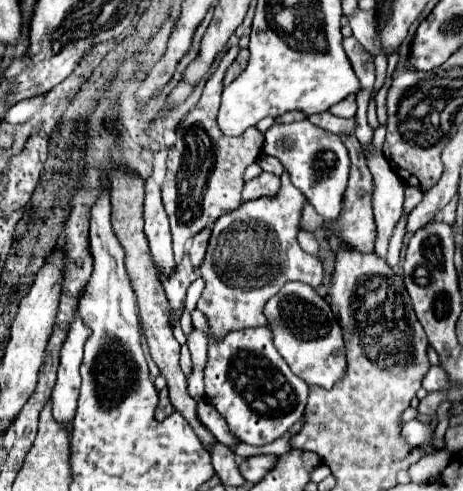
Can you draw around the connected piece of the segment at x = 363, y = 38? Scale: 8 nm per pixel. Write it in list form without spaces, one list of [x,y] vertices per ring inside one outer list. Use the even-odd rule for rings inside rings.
[[[357,10],[355,16],[349,16],[349,26],[353,30],[353,36],[361,42],[361,46],[375,58],[375,30],[377,30],[377,12],[375,10],[369,10],[369,12],[363,12],[363,10]]]

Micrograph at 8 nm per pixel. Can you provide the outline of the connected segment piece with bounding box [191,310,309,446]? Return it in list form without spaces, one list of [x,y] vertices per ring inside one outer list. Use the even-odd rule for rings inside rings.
[[[193,310],[191,314],[193,326],[207,334],[209,338],[209,350],[207,350],[207,364],[205,364],[205,398],[211,406],[215,406],[221,416],[227,420],[231,432],[245,444],[251,446],[265,446],[281,438],[301,416],[307,404],[309,386],[301,378],[297,378],[283,356],[273,346],[273,334],[269,326],[257,326],[257,328],[241,328],[233,330],[231,334],[225,334],[223,338],[213,338],[209,324],[205,320],[205,314],[199,310]]]

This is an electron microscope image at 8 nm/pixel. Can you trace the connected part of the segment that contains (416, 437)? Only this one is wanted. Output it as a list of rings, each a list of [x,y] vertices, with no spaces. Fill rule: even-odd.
[[[411,420],[403,426],[401,438],[405,438],[405,442],[409,442],[409,446],[419,446],[425,438],[433,438],[433,428],[419,420]]]

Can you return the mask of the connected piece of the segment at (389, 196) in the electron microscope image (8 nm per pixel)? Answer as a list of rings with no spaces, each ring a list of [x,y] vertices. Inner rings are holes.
[[[369,146],[367,166],[373,174],[373,210],[375,210],[375,224],[377,224],[377,240],[375,252],[387,256],[389,238],[403,214],[403,182],[397,178],[389,162],[381,152],[375,152]]]

